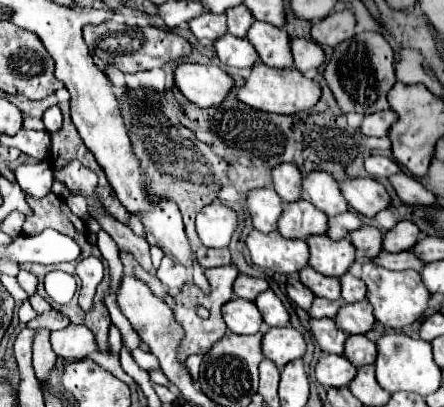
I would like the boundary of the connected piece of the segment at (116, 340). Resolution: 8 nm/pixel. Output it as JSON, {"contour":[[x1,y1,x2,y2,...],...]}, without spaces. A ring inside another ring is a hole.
{"contour":[[113,324,109,328,108,341,110,344,110,353,119,354,122,347,122,336,118,328]]}

